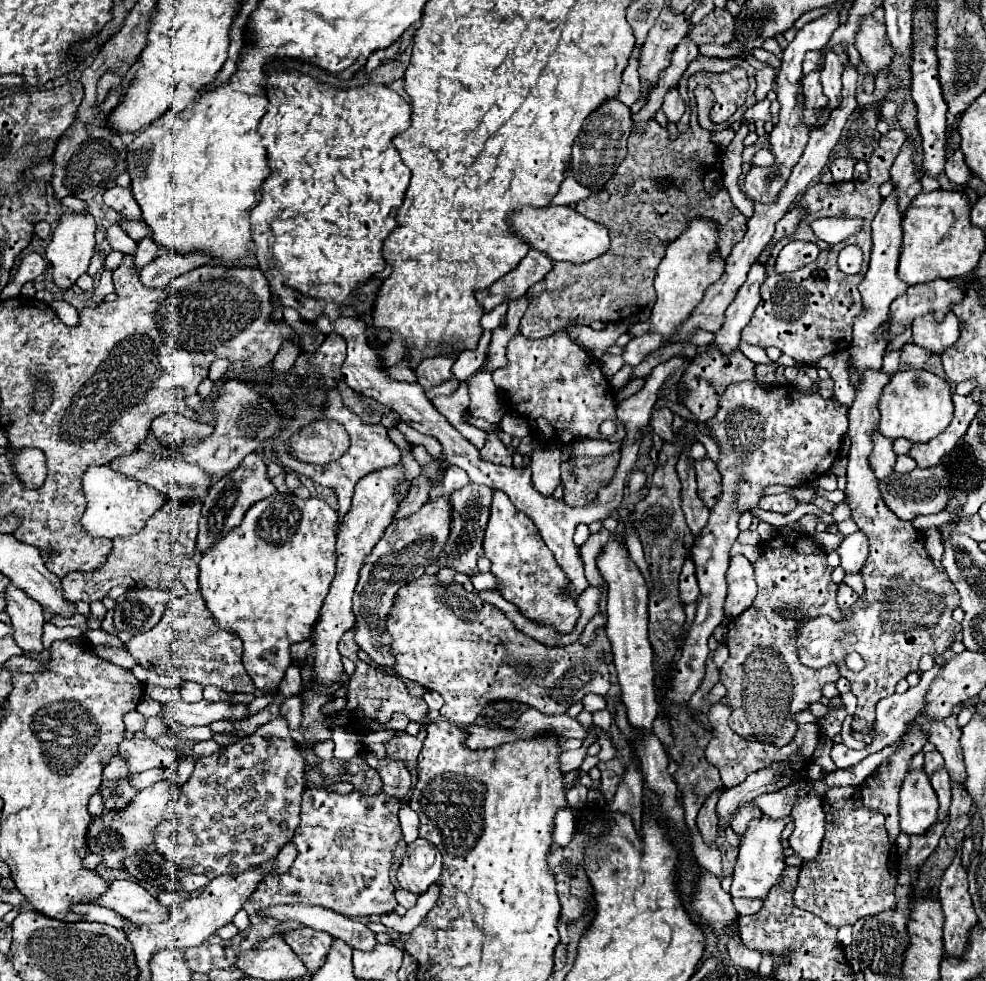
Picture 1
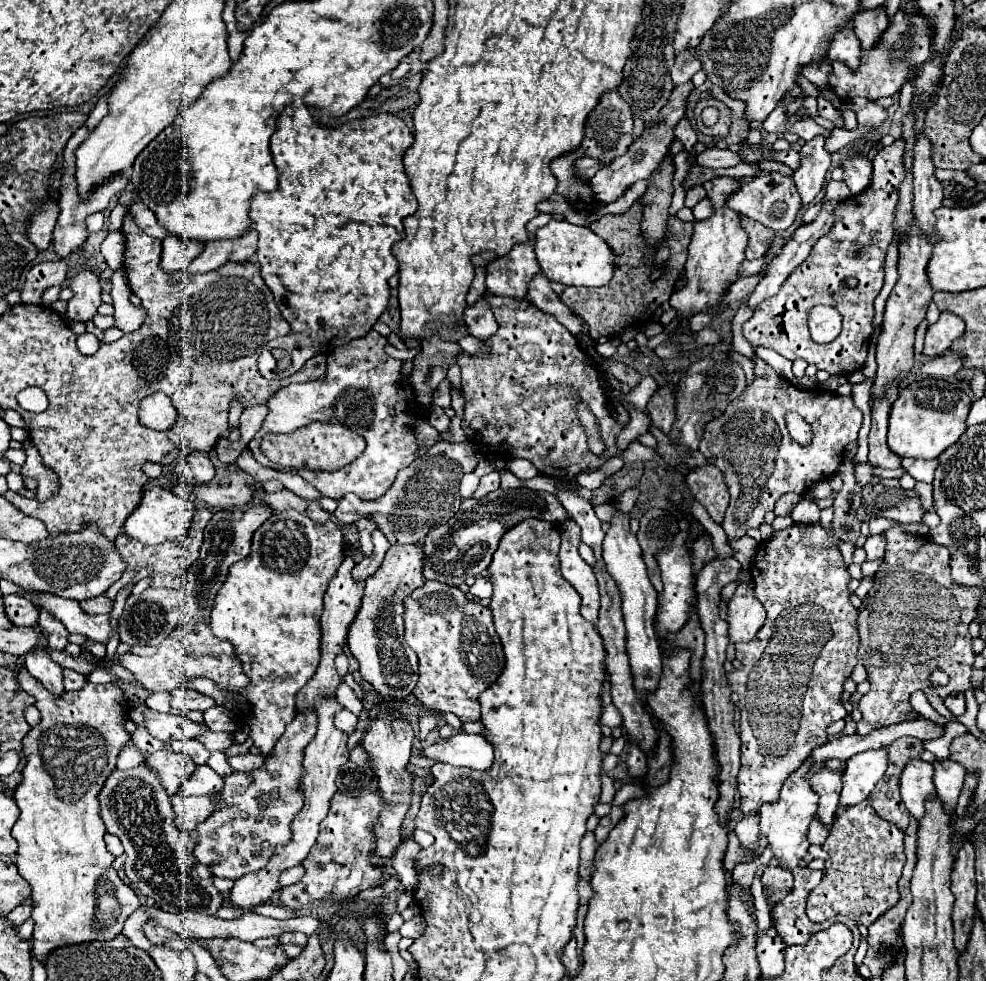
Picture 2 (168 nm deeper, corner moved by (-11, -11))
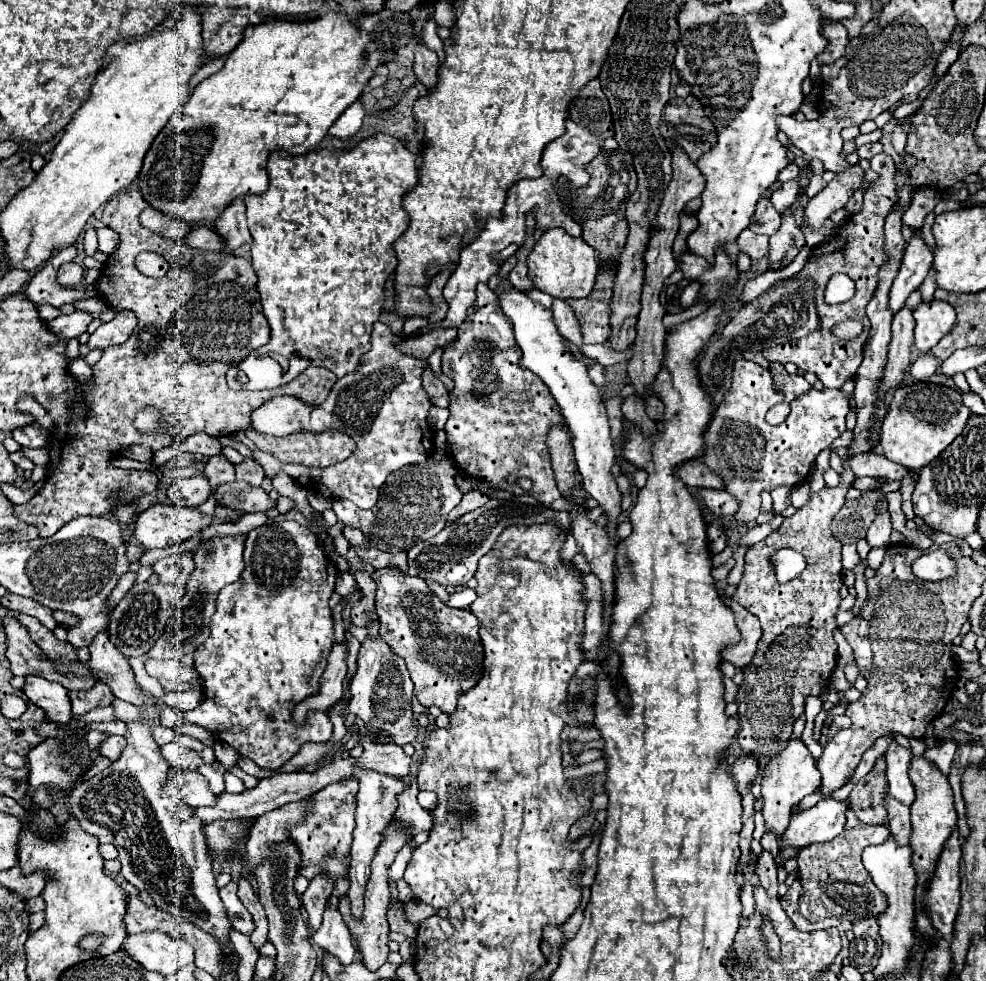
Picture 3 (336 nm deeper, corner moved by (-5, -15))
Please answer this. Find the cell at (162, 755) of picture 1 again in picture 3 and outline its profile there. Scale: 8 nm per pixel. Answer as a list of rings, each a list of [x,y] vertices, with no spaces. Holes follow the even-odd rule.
[[[171,766],[171,782],[169,782],[169,794],[183,800],[187,806],[207,806],[215,802],[215,794],[209,790],[207,780],[193,770],[177,770]]]

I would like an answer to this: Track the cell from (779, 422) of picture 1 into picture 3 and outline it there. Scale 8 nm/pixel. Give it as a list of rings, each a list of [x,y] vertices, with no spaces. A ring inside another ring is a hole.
[[[737,360],[733,366],[733,386],[719,404],[707,432],[703,446],[703,464],[709,466],[725,484],[725,490],[739,502],[733,524],[745,526],[759,516],[761,492],[775,490],[779,486],[793,488],[809,476],[815,458],[847,430],[845,416],[849,412],[849,400],[841,390],[809,390],[807,394],[791,402],[791,414],[785,424],[771,426],[765,422],[765,414],[771,406],[783,402],[783,394],[773,388],[769,370],[751,360]]]

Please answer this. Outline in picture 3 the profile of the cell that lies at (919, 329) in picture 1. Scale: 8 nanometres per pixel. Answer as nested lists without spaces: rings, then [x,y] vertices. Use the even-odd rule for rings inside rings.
[[[933,300],[931,304],[921,304],[915,312],[915,348],[921,352],[929,352],[943,336],[947,336],[957,318],[955,310],[949,302]]]

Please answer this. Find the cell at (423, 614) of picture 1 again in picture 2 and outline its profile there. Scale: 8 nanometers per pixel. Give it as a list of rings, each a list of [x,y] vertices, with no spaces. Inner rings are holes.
[[[425,580],[425,584],[405,600],[405,640],[419,656],[419,684],[413,690],[415,698],[429,710],[441,714],[453,712],[461,722],[479,722],[477,696],[499,678],[505,666],[505,656],[493,626],[491,610],[473,600],[467,600],[459,588]]]

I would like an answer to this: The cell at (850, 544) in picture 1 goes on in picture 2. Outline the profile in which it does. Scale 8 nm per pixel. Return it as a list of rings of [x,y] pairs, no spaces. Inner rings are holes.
[[[877,534],[877,536],[869,536],[865,542],[865,552],[867,552],[867,560],[879,560],[885,554],[885,536]]]

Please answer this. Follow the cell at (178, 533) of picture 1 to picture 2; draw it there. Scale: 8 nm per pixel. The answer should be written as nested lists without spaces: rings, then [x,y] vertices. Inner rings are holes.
[[[199,508],[197,514],[195,514],[195,520],[193,520],[193,526],[191,530],[183,536],[183,538],[177,538],[177,540],[171,540],[171,542],[165,542],[165,544],[159,544],[159,546],[147,546],[147,544],[141,544],[139,540],[133,540],[131,536],[125,536],[125,534],[119,534],[117,540],[115,540],[115,546],[119,550],[119,554],[123,556],[123,560],[127,562],[127,568],[129,570],[141,570],[145,566],[151,566],[153,568],[153,586],[155,588],[181,588],[183,584],[183,576],[185,576],[185,570],[189,564],[193,564],[199,556],[199,548],[203,544],[203,528],[207,526],[207,522],[211,520],[211,512],[205,510],[205,508]]]

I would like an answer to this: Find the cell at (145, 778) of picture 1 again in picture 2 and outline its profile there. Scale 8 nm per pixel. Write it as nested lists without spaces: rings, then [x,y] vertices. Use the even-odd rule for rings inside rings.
[[[207,764],[205,766],[197,766],[193,778],[183,786],[181,794],[185,796],[197,796],[197,794],[215,794],[223,788],[223,778],[213,770],[209,768]]]

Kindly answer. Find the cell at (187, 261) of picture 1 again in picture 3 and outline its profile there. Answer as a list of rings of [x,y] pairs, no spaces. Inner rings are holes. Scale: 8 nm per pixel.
[[[243,198],[229,204],[229,208],[223,212],[223,216],[215,222],[215,232],[223,240],[225,254],[235,254],[241,246],[251,244],[251,232],[245,222],[245,204]]]

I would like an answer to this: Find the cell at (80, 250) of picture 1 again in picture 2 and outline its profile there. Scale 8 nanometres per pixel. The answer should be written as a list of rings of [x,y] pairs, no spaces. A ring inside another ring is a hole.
[[[81,270],[75,278],[71,278],[69,286],[75,296],[69,300],[69,308],[65,318],[69,322],[89,322],[97,314],[101,304],[101,284],[99,278],[91,270]]]

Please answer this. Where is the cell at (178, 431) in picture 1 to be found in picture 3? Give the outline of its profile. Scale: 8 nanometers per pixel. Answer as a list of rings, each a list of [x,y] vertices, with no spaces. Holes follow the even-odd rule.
[[[183,478],[183,480],[175,480],[171,486],[171,498],[167,500],[169,504],[179,504],[179,506],[199,506],[203,504],[209,494],[211,494],[211,486],[207,478]]]

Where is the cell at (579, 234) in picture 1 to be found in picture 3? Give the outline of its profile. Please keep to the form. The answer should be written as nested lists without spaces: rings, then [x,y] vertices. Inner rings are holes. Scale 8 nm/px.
[[[551,228],[541,234],[535,248],[527,258],[531,278],[535,280],[537,290],[553,296],[553,298],[583,298],[595,286],[595,276],[599,270],[597,252],[585,244],[583,238],[575,238],[567,234],[563,228]]]

